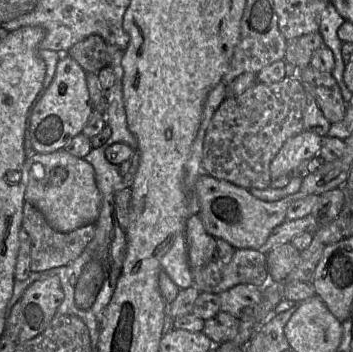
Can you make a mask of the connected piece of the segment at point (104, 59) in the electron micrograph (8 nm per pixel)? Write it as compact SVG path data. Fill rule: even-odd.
M90 35L72 46L66 53L72 57L84 71L96 73L109 65L118 47L109 45L102 37Z

